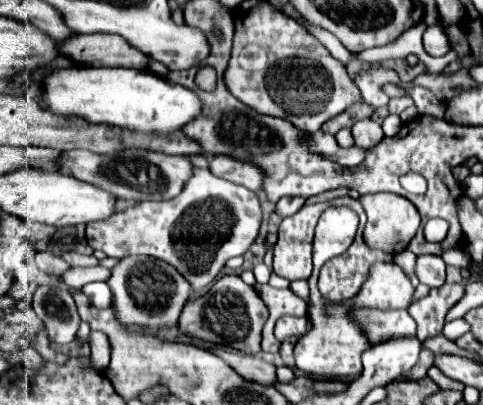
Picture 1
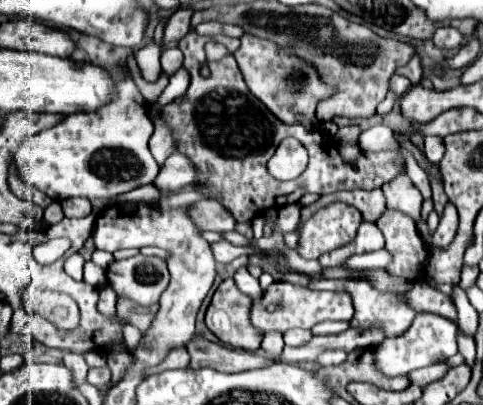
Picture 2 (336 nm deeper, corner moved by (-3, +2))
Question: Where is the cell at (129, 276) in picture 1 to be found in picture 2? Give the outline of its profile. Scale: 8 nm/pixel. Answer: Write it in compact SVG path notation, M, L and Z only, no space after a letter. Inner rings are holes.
M145 255L113 261L107 267L107 283L117 297L127 297L139 305L153 305L169 285L167 263Z

